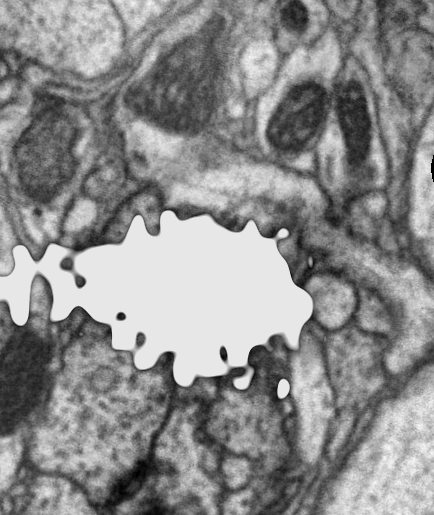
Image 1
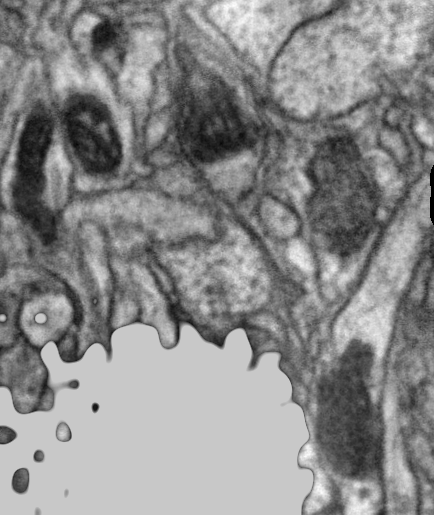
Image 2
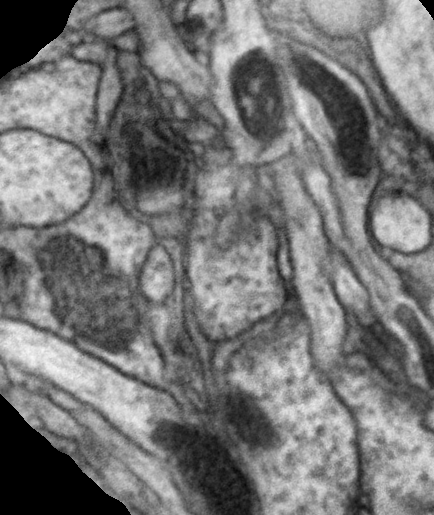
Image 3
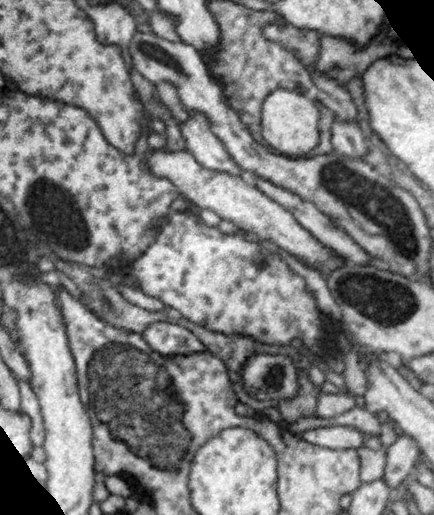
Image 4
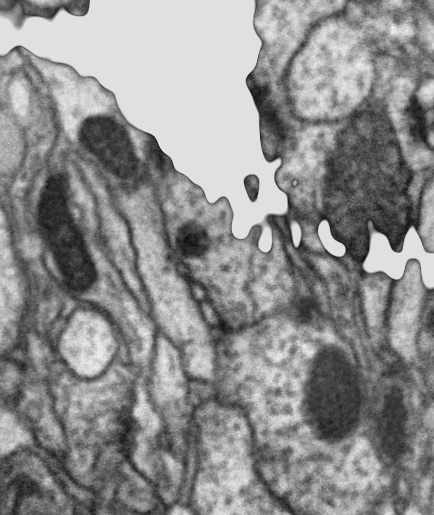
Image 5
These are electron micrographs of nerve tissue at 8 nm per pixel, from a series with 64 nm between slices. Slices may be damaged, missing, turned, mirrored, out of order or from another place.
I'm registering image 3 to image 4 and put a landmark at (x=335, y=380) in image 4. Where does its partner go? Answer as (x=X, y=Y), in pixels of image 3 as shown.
(x=165, y=109)

